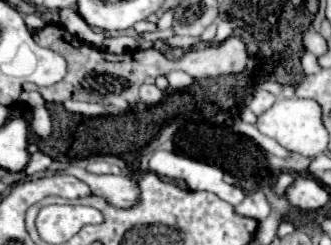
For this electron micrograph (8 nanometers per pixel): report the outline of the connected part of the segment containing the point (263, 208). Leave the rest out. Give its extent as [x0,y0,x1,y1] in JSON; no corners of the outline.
[237,190,269,218]

